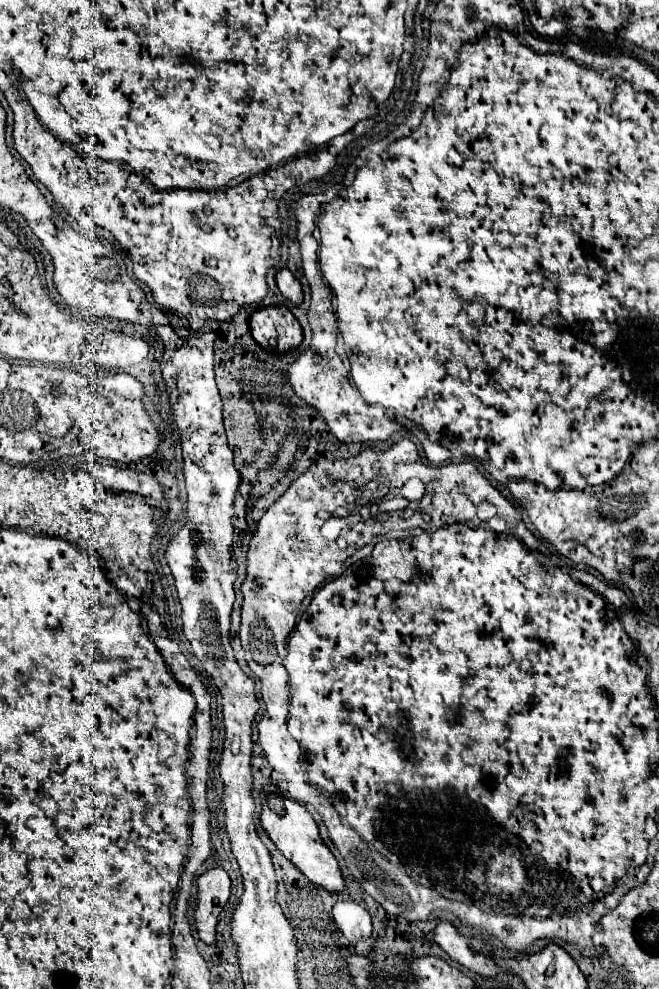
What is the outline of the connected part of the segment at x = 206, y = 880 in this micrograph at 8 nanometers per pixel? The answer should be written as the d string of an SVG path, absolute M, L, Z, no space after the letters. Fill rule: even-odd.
M222 867L208 869L198 877L198 893L196 893L196 929L198 937L212 945L216 939L216 923L222 907L230 897L230 877Z

